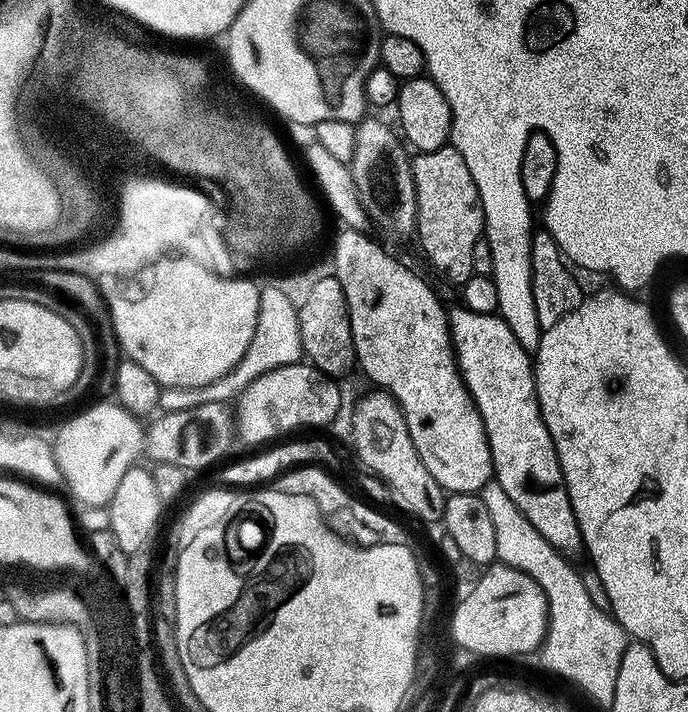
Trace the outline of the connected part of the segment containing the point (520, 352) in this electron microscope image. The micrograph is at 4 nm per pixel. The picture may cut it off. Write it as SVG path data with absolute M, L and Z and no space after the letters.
M457 304L453 309L450 308L447 313L456 364L459 366L464 384L479 410L479 416L486 430L495 483L502 486L502 490L509 495L514 506L526 515L530 524L550 546L554 546L564 556L575 557L574 554L580 554L583 549L581 528L574 516L569 492L565 489L565 478L561 464L558 462L553 439L550 438L550 432L541 416L537 398L535 365L529 349L518 342L518 338L511 333L510 326L506 325L506 322L495 313L478 314L477 311L471 311L462 304Z

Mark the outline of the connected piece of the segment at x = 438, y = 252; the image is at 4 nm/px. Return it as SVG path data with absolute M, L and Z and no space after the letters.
M445 146L411 157L416 191L416 231L420 248L444 280L462 286L474 275L474 242L484 236L484 207L474 177L458 150Z

